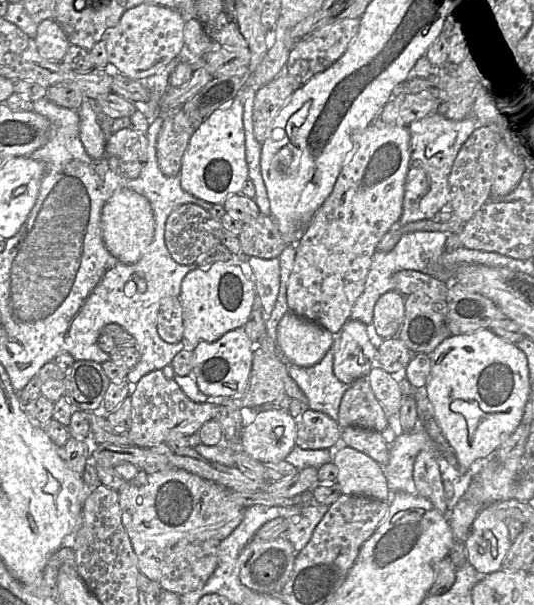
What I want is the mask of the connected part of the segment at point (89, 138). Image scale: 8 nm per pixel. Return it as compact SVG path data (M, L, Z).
M96 99L85 100L88 101L84 101L77 110L80 118L80 140L91 158L101 159L104 157L108 136L97 123L96 110L94 110Z

